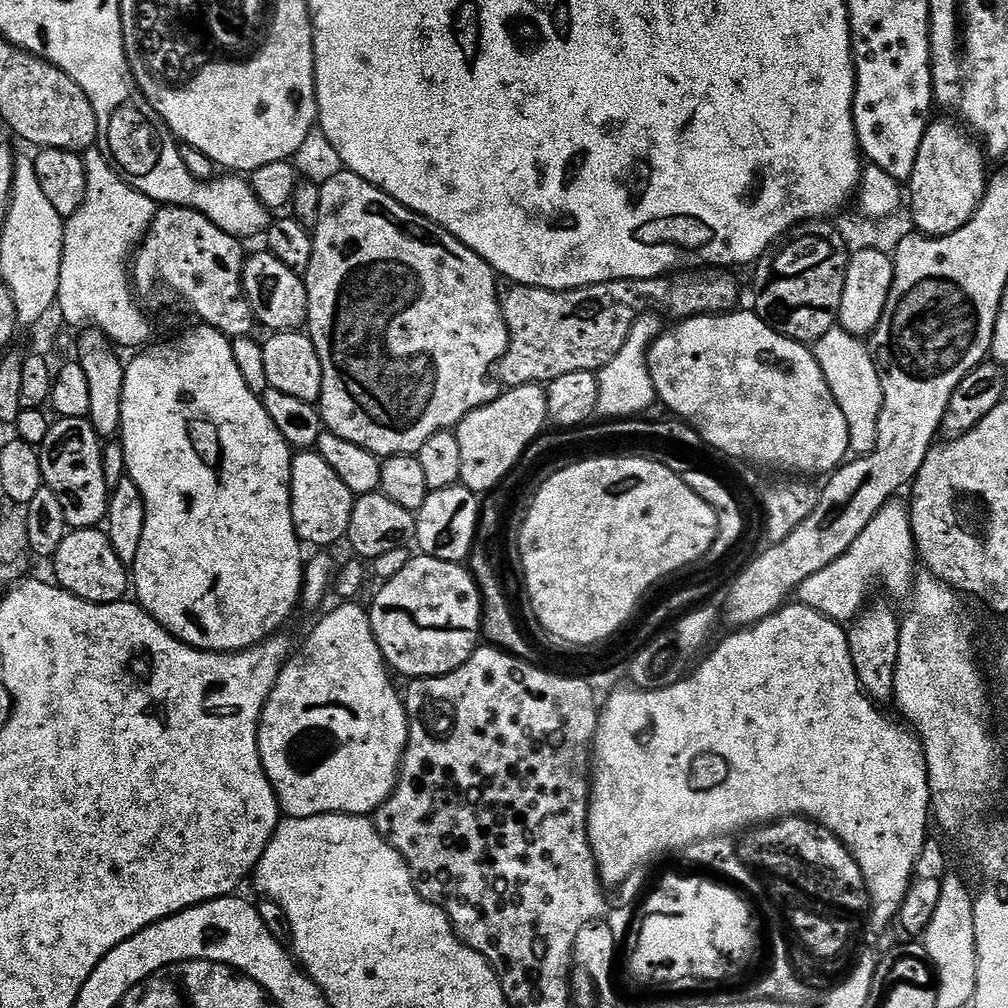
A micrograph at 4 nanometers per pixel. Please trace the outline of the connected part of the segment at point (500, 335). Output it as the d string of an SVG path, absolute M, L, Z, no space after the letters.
M345 170L338 173L330 178L330 182L319 185L318 192L320 217L317 218L316 228L312 232L310 266L303 273L302 279L308 295L306 332L311 336L322 362L322 394L318 401L320 419L327 431L338 434L338 438L346 438L346 442L354 442L381 458L419 453L420 448L426 446L426 438L430 438L435 432L455 429L475 408L489 404L498 395L492 375L508 349L508 327L500 309L497 273L492 271L481 256L474 254L474 250L467 248L439 224L419 216L417 212L411 212L353 172Z

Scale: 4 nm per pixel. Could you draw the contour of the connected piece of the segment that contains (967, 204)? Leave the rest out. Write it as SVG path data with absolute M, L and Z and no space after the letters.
M933 123L926 130L910 181L912 220L916 223L917 233L925 236L948 236L959 230L976 213L986 187L986 156L981 145L975 139L972 140L955 136L948 132L944 124Z

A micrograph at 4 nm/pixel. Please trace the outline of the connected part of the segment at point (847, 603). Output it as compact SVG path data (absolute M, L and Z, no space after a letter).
M889 502L876 517L858 534L854 546L842 554L826 570L818 570L798 589L798 596L808 607L818 610L837 622L851 622L860 615L868 596L868 583L872 576L882 576L896 592L907 593L914 583L912 567L918 564L916 541L912 539L912 522L910 512L897 502Z

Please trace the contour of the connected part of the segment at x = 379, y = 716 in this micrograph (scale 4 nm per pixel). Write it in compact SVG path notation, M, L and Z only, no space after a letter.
M340 602L333 612L328 612L312 628L312 633L304 640L304 645L299 645L298 651L289 656L284 667L280 669L280 677L264 709L260 715L260 761L264 767L276 798L280 802L283 815L288 818L301 820L311 816L326 816L329 814L343 814L345 816L363 816L375 813L388 801L388 795L396 788L396 777L400 774L400 760L404 757L404 747L408 745L408 713L405 701L396 693L392 685L390 669L384 662L384 655L374 638L372 623L368 617L369 609L364 608L360 602Z

